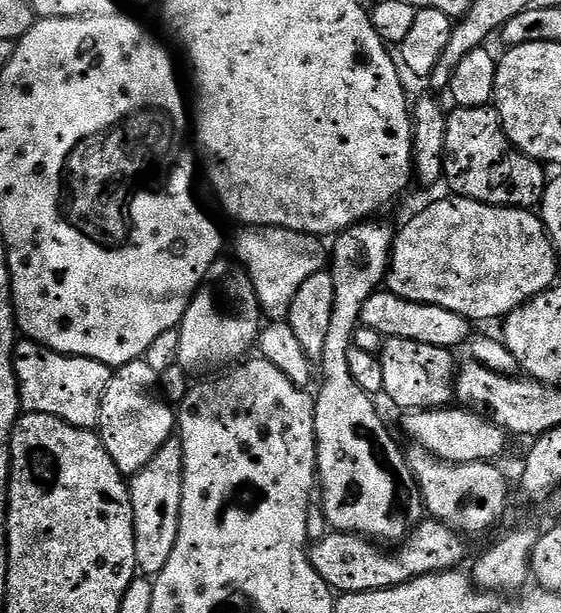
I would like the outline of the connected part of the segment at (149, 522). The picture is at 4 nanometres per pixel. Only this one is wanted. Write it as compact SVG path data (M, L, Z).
M178 438L167 440L149 462L130 477L131 505L133 506L133 522L135 523L135 545L137 546L137 569L144 577L154 578L161 570L165 570L165 562L169 562L169 554L173 554L173 546L177 546L177 530L181 518L181 490L183 489L183 447Z

